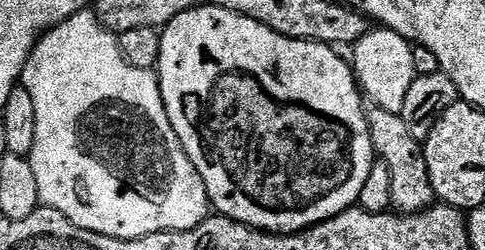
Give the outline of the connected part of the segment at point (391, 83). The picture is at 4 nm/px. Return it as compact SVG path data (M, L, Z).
M374 28L359 42L353 43L352 50L354 50L352 69L363 95L373 105L387 110L389 114L401 114L404 100L408 97L408 88L412 88L416 77L412 64L414 46L396 32Z

